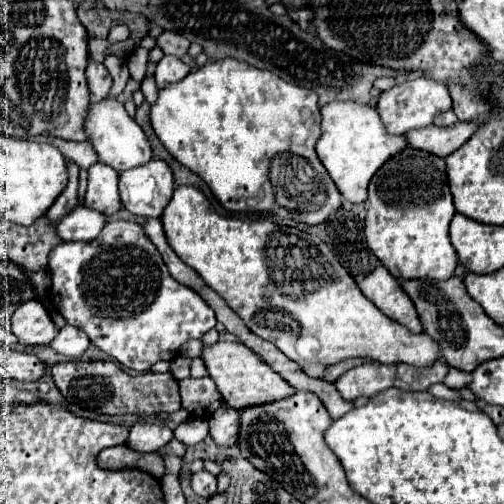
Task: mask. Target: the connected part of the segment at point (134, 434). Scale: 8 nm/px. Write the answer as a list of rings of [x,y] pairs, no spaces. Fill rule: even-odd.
[[[135,424],[129,432],[127,446],[137,446],[137,452],[155,452],[173,438],[165,424]]]

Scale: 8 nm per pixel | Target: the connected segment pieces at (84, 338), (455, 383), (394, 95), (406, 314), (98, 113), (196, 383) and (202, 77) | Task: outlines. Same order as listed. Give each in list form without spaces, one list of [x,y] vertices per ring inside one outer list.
[[[65,324],[59,334],[53,338],[51,348],[59,354],[71,356],[71,358],[79,358],[87,348],[89,348],[89,336],[85,332],[81,332],[77,326]]]
[[[449,370],[447,378],[443,380],[443,384],[447,384],[449,388],[463,388],[469,384],[469,374],[465,374],[463,370]]]
[[[415,78],[403,84],[397,84],[391,90],[383,92],[377,102],[377,112],[389,134],[405,134],[407,130],[429,126],[433,124],[435,116],[447,112],[449,108],[451,108],[451,96],[447,92],[447,86],[429,82],[427,78]]]
[[[385,266],[375,268],[369,276],[359,282],[359,290],[391,320],[409,328],[413,334],[421,334],[421,322],[417,318],[415,306],[407,294],[403,294],[399,282],[385,270]]]
[[[107,96],[101,102],[93,102],[89,106],[85,116],[85,132],[87,132],[87,142],[95,148],[99,156],[99,162],[111,166],[117,172],[133,168],[133,166],[141,166],[151,160],[151,146],[141,126],[127,116],[123,104],[113,96]]]
[[[209,376],[179,380],[179,392],[183,408],[195,418],[209,416],[209,412],[213,414],[213,410],[217,410],[223,404],[219,390]]]
[[[235,58],[207,62],[205,66],[191,70],[183,80],[159,88],[157,100],[151,104],[151,126],[161,144],[183,166],[205,180],[215,198],[227,210],[273,212],[281,218],[289,218],[309,226],[325,222],[341,208],[341,194],[337,188],[333,188],[329,174],[315,154],[315,142],[321,136],[319,124],[321,114],[317,94],[301,90],[299,86],[283,82],[269,70],[259,70]]]

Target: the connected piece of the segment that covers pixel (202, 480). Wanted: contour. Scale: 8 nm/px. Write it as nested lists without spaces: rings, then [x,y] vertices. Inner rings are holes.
[[[207,470],[195,472],[195,474],[191,474],[191,488],[195,494],[211,498],[217,492],[217,478],[213,474],[209,474]]]

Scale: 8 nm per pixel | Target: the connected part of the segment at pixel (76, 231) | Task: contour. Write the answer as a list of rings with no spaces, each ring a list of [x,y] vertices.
[[[77,206],[65,218],[59,220],[55,232],[63,242],[93,240],[97,238],[103,226],[105,226],[105,216],[101,212],[89,210],[87,206]]]

